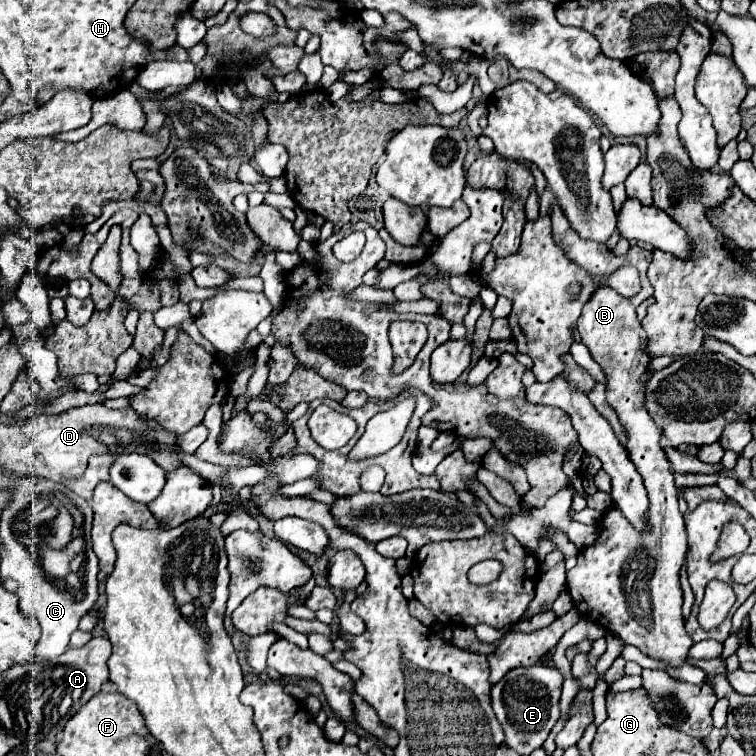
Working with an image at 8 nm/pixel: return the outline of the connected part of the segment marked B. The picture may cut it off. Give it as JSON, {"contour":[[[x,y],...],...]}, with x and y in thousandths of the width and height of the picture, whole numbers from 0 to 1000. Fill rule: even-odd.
{"contour":[[[733,270],[733,275],[728,278],[728,288],[730,312],[733,317],[738,317],[735,323],[759,349],[772,354],[783,373],[791,378],[780,397],[772,402],[762,434],[783,474],[796,484],[804,500],[804,534],[815,542],[820,558],[831,569],[831,601],[849,627],[852,643],[860,656],[860,704],[854,704],[854,709],[844,709],[836,693],[815,672],[807,672],[807,680],[802,677],[791,696],[796,714],[791,714],[791,720],[780,725],[770,725],[770,730],[765,733],[765,746],[751,754],[751,783],[770,817],[780,817],[796,825],[825,849],[844,854],[854,868],[876,870],[886,881],[899,884],[907,876],[910,860],[915,854],[915,847],[905,833],[902,780],[897,770],[899,749],[907,738],[907,696],[905,683],[897,675],[897,653],[886,611],[881,608],[881,601],[873,590],[876,569],[865,561],[852,540],[847,500],[852,497],[860,479],[852,466],[857,447],[841,421],[841,413],[836,413],[862,392],[862,376],[854,362],[854,354],[862,347],[862,331],[839,325],[828,339],[812,341],[812,336],[799,323],[770,315],[754,299],[741,270]],[[823,352],[839,352],[847,360],[849,381],[836,394],[820,392],[802,376],[810,360]]]}

